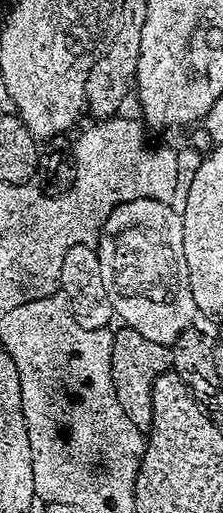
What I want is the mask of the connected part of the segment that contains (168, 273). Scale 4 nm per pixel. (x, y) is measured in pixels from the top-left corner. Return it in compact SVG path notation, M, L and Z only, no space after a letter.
M134 199L118 206L104 221L104 227L98 234L95 246L98 264L102 266L102 280L106 295L110 295L113 314L120 317L127 328L138 331L153 343L172 346L197 320L198 314L194 303L194 291L190 291L190 271L186 267L184 250L184 219L179 212L172 210L167 201L154 199Z

